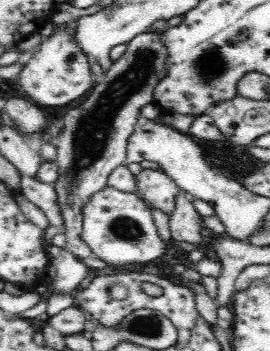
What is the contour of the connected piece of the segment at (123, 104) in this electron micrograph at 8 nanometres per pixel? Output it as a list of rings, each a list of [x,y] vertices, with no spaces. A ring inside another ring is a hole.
[[[147,31],[138,34],[126,44],[126,52],[104,77],[96,82],[82,104],[74,106],[60,121],[57,143],[58,180],[56,193],[60,212],[64,215],[64,235],[68,251],[80,260],[94,256],[88,243],[82,238],[83,208],[97,190],[108,184],[108,177],[118,166],[127,164],[126,145],[134,134],[140,111],[154,104],[156,86],[169,74],[169,49],[163,42],[163,32]]]

